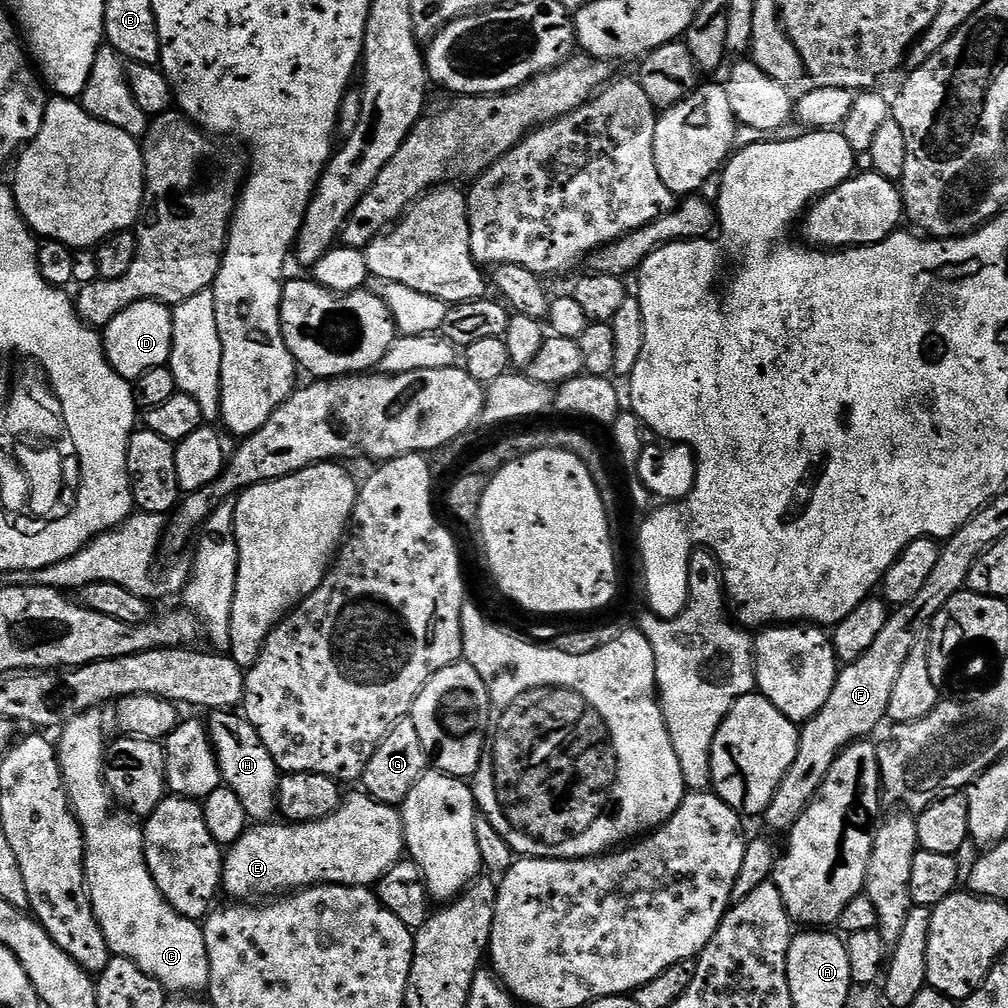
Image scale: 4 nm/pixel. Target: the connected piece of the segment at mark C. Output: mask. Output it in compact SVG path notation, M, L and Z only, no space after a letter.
M103 711L83 712L63 725L58 739L60 769L64 775L64 785L68 788L68 798L72 801L72 810L76 821L84 832L84 880L88 884L88 897L106 934L106 942L113 956L121 956L134 961L143 972L150 974L168 994L200 994L208 987L210 978L210 958L206 950L204 929L199 923L182 914L178 914L166 902L158 890L150 870L146 866L144 853L144 830L141 821L135 820L128 810L114 807L112 793L108 790L106 779L106 751L104 752L104 716Z

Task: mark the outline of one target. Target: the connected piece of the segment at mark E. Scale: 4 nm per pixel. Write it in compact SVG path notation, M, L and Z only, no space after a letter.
M363 790L353 796L345 795L338 810L324 820L305 824L291 822L264 822L249 827L236 844L227 849L224 858L222 888L236 902L253 898L272 898L289 890L303 890L318 884L341 884L347 888L374 886L405 855L404 818L399 807L383 804Z

